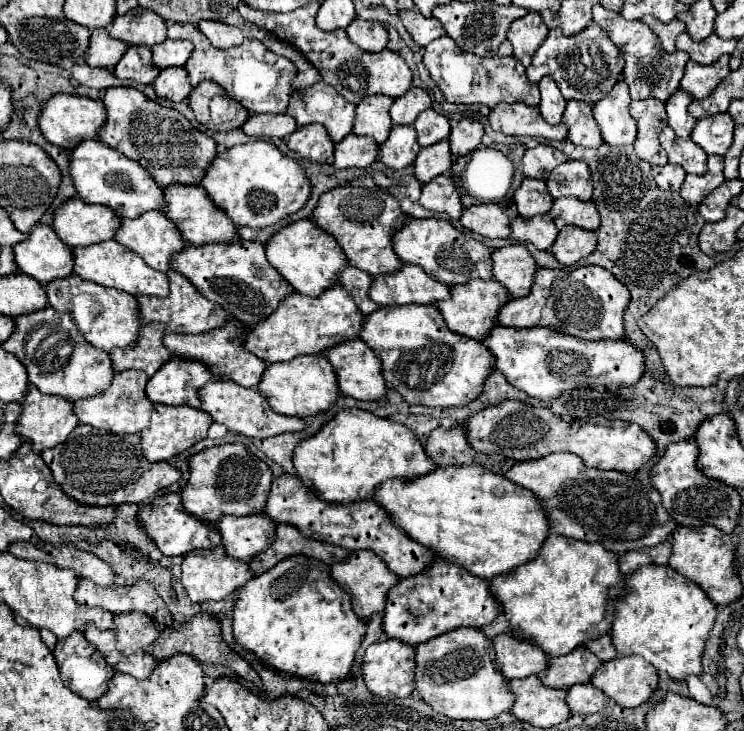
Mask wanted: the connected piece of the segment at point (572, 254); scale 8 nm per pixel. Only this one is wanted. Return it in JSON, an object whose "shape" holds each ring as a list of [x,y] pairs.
{"shape":[[[566,226],[560,230],[552,244],[552,254],[562,266],[572,266],[580,258],[588,256],[596,248],[596,234],[578,226]]]}

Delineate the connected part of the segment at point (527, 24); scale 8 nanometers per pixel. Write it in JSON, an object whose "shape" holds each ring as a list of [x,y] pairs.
{"shape":[[[528,12],[524,18],[518,18],[514,20],[514,24],[510,24],[508,40],[514,46],[514,56],[524,66],[530,66],[532,52],[536,52],[538,46],[544,42],[546,32],[548,28],[538,12]]]}

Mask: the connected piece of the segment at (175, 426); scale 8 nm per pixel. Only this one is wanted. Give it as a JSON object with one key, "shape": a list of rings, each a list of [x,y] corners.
{"shape":[[[158,404],[158,408],[152,410],[152,424],[150,428],[140,432],[140,444],[142,452],[148,462],[160,462],[160,460],[170,460],[172,456],[188,450],[196,442],[206,438],[206,432],[212,424],[212,418],[198,408],[190,406],[164,406]]]}

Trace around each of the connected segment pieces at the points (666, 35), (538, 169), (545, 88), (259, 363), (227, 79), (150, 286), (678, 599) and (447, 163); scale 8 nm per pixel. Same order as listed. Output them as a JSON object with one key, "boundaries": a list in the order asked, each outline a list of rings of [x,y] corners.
{"boundaries":[[[[644,16],[642,20],[650,26],[650,30],[654,30],[654,34],[658,36],[658,40],[660,40],[660,44],[662,44],[662,48],[666,52],[674,52],[676,50],[676,36],[686,30],[680,20],[674,18],[668,24],[664,24],[660,20],[654,20],[654,16]]],[[[538,144],[536,148],[526,150],[520,168],[522,174],[528,178],[538,178],[538,180],[546,180],[548,174],[562,162],[566,162],[566,154],[562,154],[560,150],[546,146],[546,144]]],[[[546,76],[538,82],[538,86],[540,86],[540,96],[542,96],[542,102],[538,106],[542,118],[548,124],[560,124],[564,108],[566,108],[566,100],[562,98],[556,82],[550,76]]],[[[224,324],[222,328],[210,330],[210,332],[202,332],[202,334],[194,334],[194,336],[182,336],[182,334],[168,334],[164,338],[166,348],[170,350],[172,356],[180,356],[180,358],[192,358],[198,360],[202,364],[208,366],[208,370],[214,376],[220,378],[228,378],[240,386],[252,388],[260,382],[260,376],[266,368],[266,362],[256,358],[254,354],[246,352],[240,344],[238,344],[238,332],[234,330],[232,324]]],[[[170,24],[168,38],[190,40],[194,44],[194,52],[184,66],[192,86],[200,84],[204,80],[218,82],[246,110],[256,112],[256,114],[266,114],[266,112],[282,114],[286,110],[288,96],[292,92],[290,82],[296,76],[296,66],[290,64],[288,58],[270,52],[260,40],[246,38],[242,44],[238,44],[230,50],[218,50],[202,36],[202,32],[194,24]]],[[[106,240],[82,248],[72,250],[72,260],[74,260],[74,274],[80,276],[82,280],[92,280],[102,286],[110,286],[122,292],[128,292],[132,296],[166,296],[168,292],[168,276],[164,272],[156,272],[150,268],[140,256],[136,256],[132,250],[126,246],[118,244],[116,240]]],[[[646,564],[636,568],[632,574],[624,578],[624,594],[614,598],[612,606],[614,606],[614,622],[612,622],[610,636],[618,656],[638,654],[646,658],[660,674],[668,674],[674,680],[684,680],[690,674],[698,676],[702,672],[702,662],[700,662],[702,650],[708,632],[716,620],[716,604],[710,602],[710,598],[696,582],[682,576],[670,566]]],[[[448,140],[422,148],[414,160],[414,176],[422,184],[430,182],[436,176],[448,174],[450,168],[452,168],[452,154]]]]}

